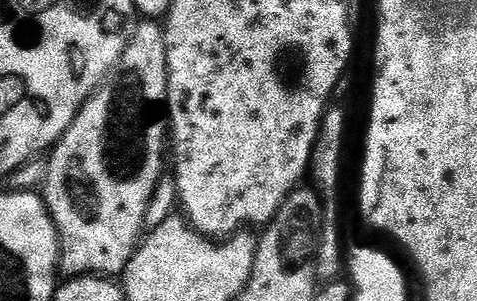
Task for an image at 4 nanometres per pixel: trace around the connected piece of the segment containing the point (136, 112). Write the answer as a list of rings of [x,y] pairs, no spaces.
[[[147,19],[142,23],[134,26],[129,48],[109,80],[91,94],[75,122],[49,153],[48,181],[41,196],[59,233],[59,267],[64,274],[67,272],[68,278],[98,275],[115,279],[126,270],[141,244],[143,220],[163,173],[163,152],[166,154],[169,149],[167,44],[158,20]]]

